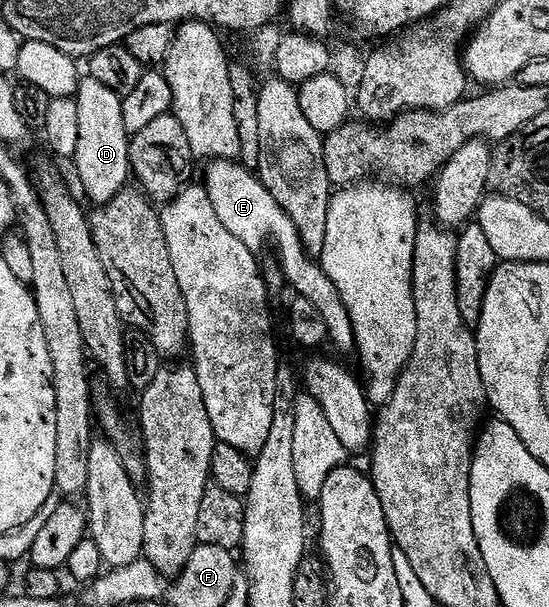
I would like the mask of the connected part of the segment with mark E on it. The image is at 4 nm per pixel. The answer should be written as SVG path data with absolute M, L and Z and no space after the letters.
M238 160L212 161L206 166L207 178L205 184L209 200L213 208L217 210L217 219L230 231L245 247L256 251L262 251L267 244L275 245L279 252L277 264L284 273L286 284L298 296L309 299L313 307L321 311L327 328L327 341L335 344L343 353L349 355L355 353L355 332L353 323L349 319L349 313L343 302L339 299L339 292L333 287L333 283L325 275L322 264L316 258L309 256L301 243L301 235L297 235L297 227L293 227L293 219L285 215L285 211L269 195L269 191L252 170L249 170Z

